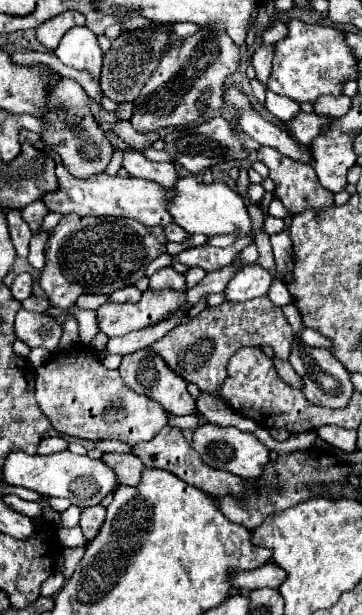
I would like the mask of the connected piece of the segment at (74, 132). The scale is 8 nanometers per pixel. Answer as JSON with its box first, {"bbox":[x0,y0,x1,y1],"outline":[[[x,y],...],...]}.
{"bbox":[36,76,114,178],"outline":[[[60,76],[60,86],[52,90],[52,106],[48,106],[48,114],[36,114],[44,122],[48,122],[48,128],[40,132],[40,140],[44,142],[44,146],[52,146],[60,154],[62,164],[76,178],[88,178],[96,172],[104,172],[114,154],[110,138],[100,128],[100,122],[88,104],[90,98],[86,90],[76,80]]]}

